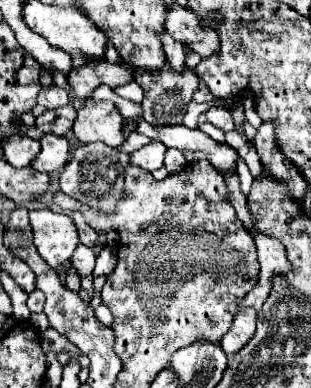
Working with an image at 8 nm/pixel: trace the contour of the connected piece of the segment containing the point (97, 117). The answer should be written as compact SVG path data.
M87 100L85 108L77 112L77 120L73 124L73 134L79 142L103 142L111 148L121 146L121 130L123 120L111 102Z

